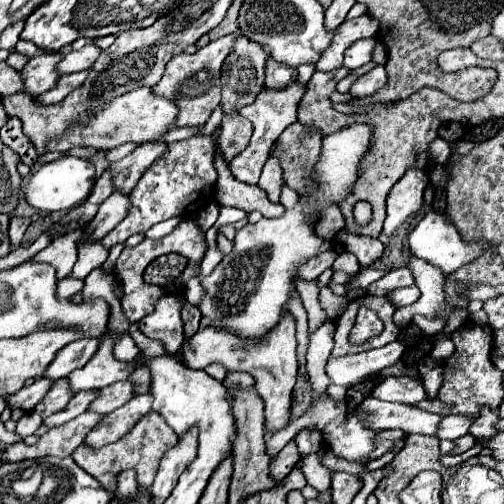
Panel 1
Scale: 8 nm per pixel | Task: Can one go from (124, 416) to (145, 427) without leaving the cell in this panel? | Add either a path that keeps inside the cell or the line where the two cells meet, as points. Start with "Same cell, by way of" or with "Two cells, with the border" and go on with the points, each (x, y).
Two cells, with the border (100, 448), (123, 438), (132, 430), (136, 422), (143, 418), (144, 414), (147, 414), (151, 409)

